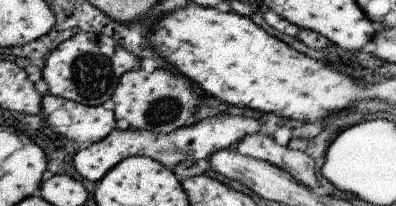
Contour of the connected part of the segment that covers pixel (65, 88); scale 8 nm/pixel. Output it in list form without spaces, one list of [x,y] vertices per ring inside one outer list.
[[[82,32],[50,51],[42,63],[42,77],[52,95],[98,107],[113,98],[120,78],[125,73],[141,69],[139,59],[114,38],[99,33]]]

